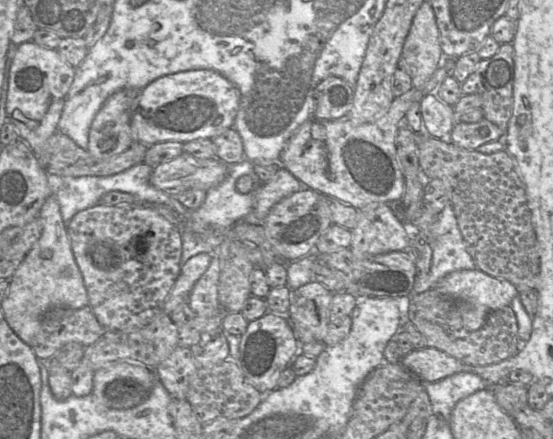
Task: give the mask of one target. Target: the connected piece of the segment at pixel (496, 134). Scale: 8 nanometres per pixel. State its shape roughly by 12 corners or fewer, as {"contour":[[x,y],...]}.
{"contour":[[485,118],[457,121],[448,140],[475,150],[504,133]]}

